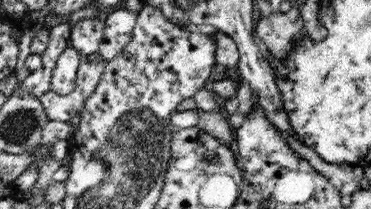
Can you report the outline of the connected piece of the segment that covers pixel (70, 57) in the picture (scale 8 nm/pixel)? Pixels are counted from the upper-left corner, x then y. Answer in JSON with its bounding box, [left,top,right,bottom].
[50,45,82,95]

